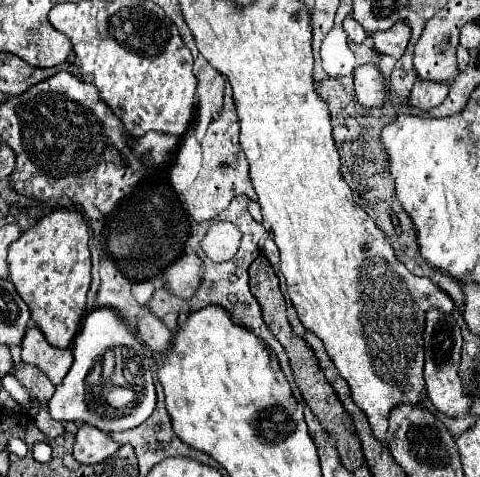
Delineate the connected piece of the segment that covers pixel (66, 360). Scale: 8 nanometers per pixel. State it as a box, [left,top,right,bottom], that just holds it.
[21,326,73,386]

